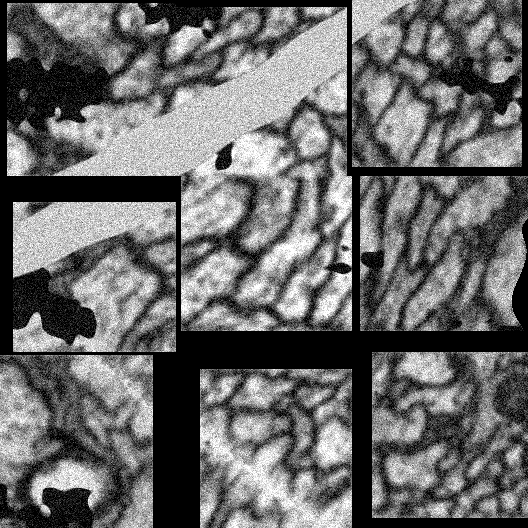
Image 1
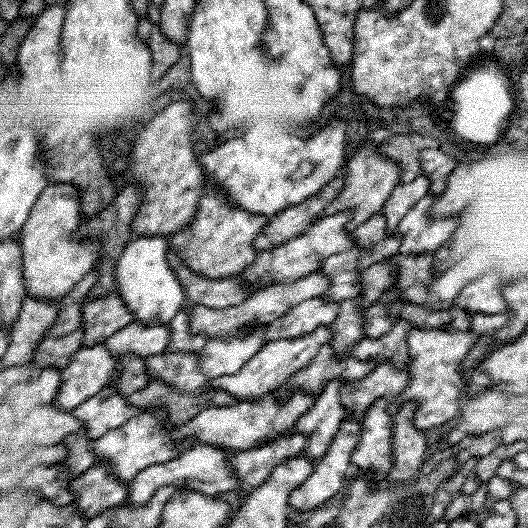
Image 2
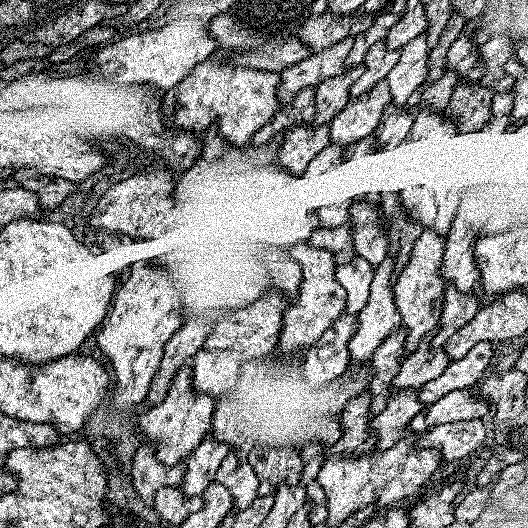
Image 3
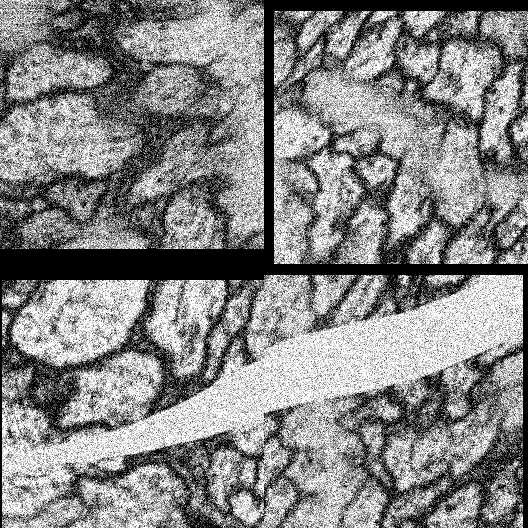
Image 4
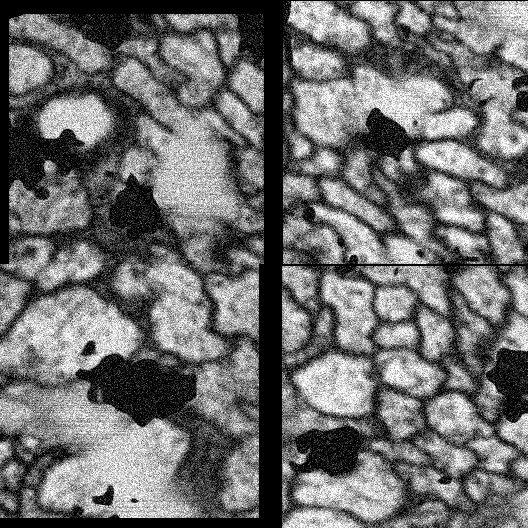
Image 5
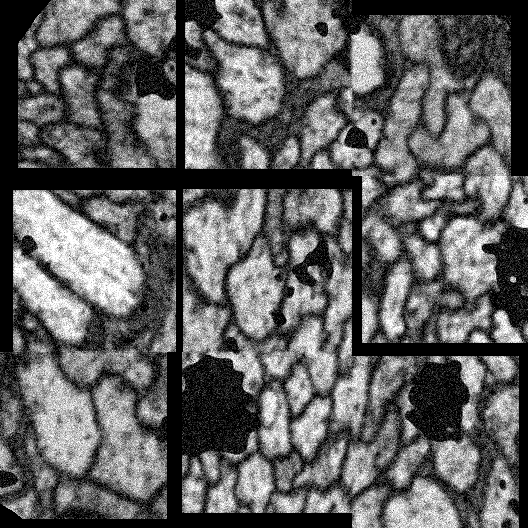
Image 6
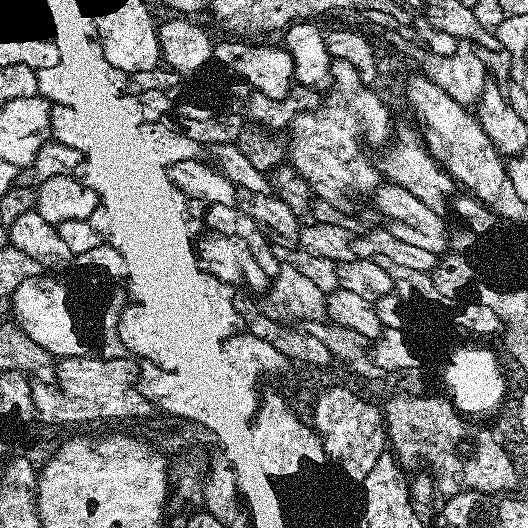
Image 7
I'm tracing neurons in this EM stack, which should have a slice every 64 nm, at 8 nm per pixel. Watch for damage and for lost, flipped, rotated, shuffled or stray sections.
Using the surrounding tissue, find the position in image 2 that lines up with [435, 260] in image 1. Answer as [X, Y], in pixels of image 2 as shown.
[314, 464]

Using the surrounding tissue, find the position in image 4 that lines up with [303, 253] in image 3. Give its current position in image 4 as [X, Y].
[318, 166]

